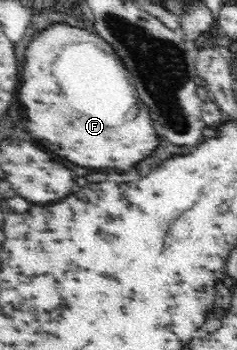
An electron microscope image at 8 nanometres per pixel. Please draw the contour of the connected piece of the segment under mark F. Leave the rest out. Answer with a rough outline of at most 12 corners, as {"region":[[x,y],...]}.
{"region":[[95,33],[29,41],[27,131],[79,167],[132,168],[159,135]]}

